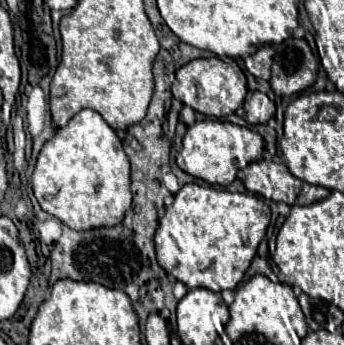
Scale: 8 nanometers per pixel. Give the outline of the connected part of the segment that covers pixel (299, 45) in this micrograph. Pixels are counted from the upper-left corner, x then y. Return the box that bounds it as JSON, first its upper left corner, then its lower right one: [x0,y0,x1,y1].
[270,38,318,96]

